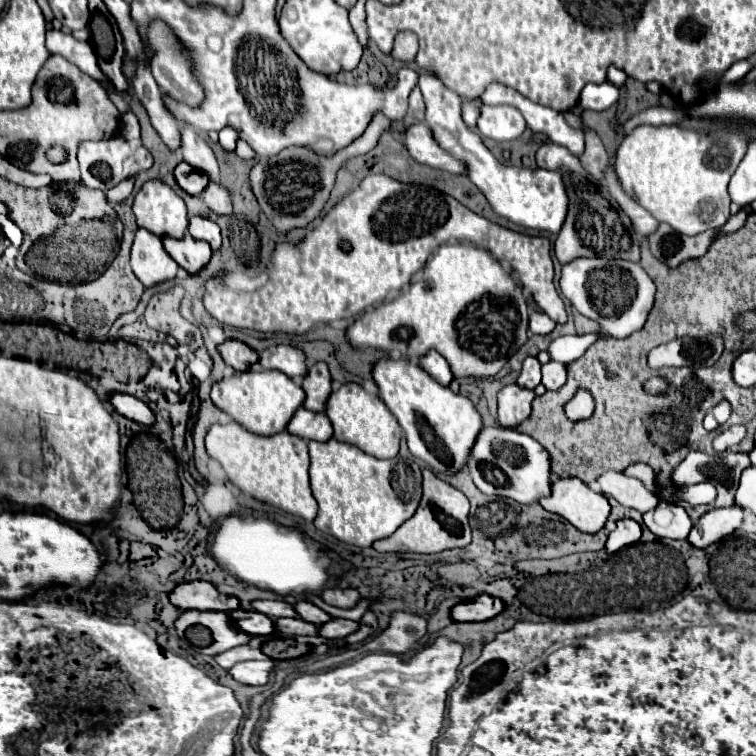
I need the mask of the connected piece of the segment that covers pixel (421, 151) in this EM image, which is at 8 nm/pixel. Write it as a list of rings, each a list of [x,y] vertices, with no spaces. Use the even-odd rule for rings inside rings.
[[[426,123],[412,125],[406,131],[406,145],[410,149],[410,155],[422,165],[428,165],[432,169],[442,169],[452,175],[468,175],[464,163],[436,143],[432,129]]]

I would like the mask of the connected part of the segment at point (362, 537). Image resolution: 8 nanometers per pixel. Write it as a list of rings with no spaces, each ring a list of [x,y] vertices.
[[[330,439],[326,443],[308,441],[308,449],[310,449],[310,485],[312,485],[314,499],[320,505],[314,525],[322,533],[328,533],[356,547],[370,547],[376,539],[390,537],[406,519],[414,515],[422,497],[420,465],[414,459],[406,459],[400,455],[398,459],[396,457],[376,459],[372,455],[366,455],[360,447],[354,447],[350,443],[342,443],[336,439]]]

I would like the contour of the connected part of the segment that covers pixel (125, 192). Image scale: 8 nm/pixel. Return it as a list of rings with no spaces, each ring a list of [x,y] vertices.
[[[130,177],[130,179],[126,179],[124,183],[118,183],[116,187],[108,189],[108,191],[106,191],[108,203],[110,203],[110,205],[116,205],[116,203],[122,203],[122,201],[126,201],[126,199],[128,199],[128,195],[132,193],[134,183],[135,177]]]

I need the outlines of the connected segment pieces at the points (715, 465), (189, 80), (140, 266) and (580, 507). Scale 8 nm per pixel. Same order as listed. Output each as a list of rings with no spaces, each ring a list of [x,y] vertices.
[[[692,451],[692,453],[674,469],[674,473],[672,473],[674,483],[676,483],[676,485],[692,485],[692,483],[700,483],[700,481],[710,481],[712,485],[716,485],[718,495],[716,500],[709,505],[693,507],[690,503],[684,503],[684,501],[680,501],[678,505],[682,505],[682,507],[690,513],[690,519],[692,519],[692,521],[698,521],[700,515],[704,515],[704,513],[711,509],[734,505],[735,491],[736,487],[738,487],[738,485],[736,485],[736,483],[738,483],[738,477],[740,477],[742,471],[744,471],[746,467],[750,467],[750,465],[752,465],[752,463],[746,453],[730,453],[730,455],[726,455],[726,461],[724,461],[724,455],[714,455],[714,457],[710,457],[710,455],[706,455],[706,453]]]
[[[156,19],[156,23],[150,23],[146,39],[148,43],[152,43],[152,51],[156,51],[156,55],[152,55],[150,59],[150,65],[162,95],[176,99],[178,103],[188,103],[190,107],[198,107],[204,101],[204,87],[200,87],[200,81],[196,79],[196,71],[192,67],[192,55],[188,55],[188,51],[180,47],[180,41],[176,39],[176,35],[172,35],[168,23],[160,23],[160,19]]]
[[[142,227],[136,231],[130,265],[136,277],[146,285],[154,285],[166,279],[176,277],[176,261],[164,251],[162,239],[158,235],[152,235],[150,231],[144,231]]]
[[[580,479],[552,483],[552,495],[540,499],[546,511],[562,515],[582,533],[596,533],[610,515],[610,503],[602,493],[588,489]]]

